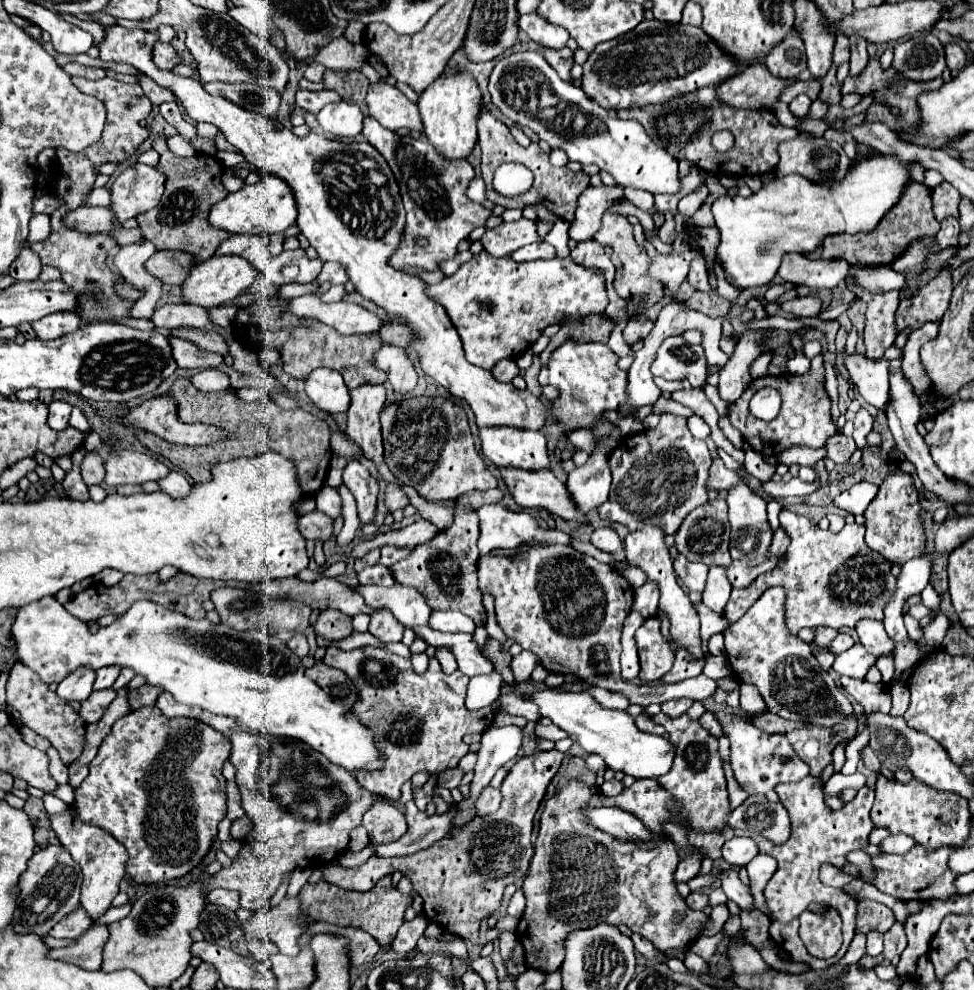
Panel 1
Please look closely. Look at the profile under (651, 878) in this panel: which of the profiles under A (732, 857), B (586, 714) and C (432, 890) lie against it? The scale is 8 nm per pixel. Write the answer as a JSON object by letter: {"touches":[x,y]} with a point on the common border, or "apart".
{"A":"apart","B":{"touches":[646,777]},"C":{"touches":[530,862]}}

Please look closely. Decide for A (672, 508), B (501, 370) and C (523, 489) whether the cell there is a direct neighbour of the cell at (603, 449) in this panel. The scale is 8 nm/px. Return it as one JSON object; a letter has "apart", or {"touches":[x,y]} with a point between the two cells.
{"A":{"touches":[610,471]},"B":"apart","C":{"touches":[572,501]}}

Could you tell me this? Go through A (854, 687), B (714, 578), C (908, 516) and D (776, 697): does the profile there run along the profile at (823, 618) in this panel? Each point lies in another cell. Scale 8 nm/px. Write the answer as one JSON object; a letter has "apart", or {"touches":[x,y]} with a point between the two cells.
{"A":"apart","B":{"touches":[727,601]},"C":{"touches":[873,549]},"D":{"touches":[784,607]}}

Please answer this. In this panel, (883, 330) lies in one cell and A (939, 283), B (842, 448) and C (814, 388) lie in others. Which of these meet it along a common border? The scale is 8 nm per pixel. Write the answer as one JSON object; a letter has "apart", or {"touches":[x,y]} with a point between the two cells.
{"A":{"touches":[894,316]},"B":"apart","C":"apart"}

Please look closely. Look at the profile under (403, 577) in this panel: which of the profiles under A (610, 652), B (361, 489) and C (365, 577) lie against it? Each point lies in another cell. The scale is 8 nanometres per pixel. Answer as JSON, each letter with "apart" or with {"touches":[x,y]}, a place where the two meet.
{"A":{"touches":[477,575]},"B":"apart","C":{"touches":[392,573]}}

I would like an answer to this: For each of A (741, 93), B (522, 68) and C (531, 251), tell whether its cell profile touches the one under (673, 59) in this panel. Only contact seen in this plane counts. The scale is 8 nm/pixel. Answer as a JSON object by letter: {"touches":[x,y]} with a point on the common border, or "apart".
{"A":{"touches":[729,77]},"B":{"touches":[594,101]},"C":"apart"}

